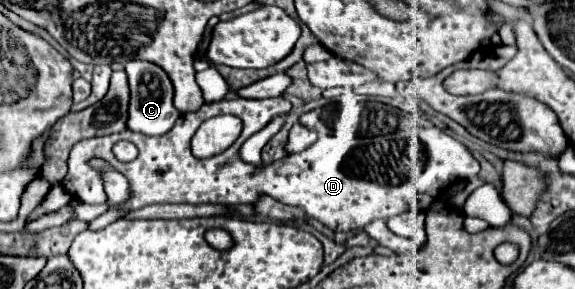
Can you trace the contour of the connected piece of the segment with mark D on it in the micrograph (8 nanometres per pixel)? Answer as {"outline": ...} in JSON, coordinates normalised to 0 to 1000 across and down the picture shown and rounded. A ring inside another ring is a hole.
{"outline":[[[390,339],[383,353],[355,360],[344,388],[317,394],[303,443],[285,471],[250,471],[243,457],[209,457],[174,478],[139,484],[118,547],[118,602],[108,644],[150,706],[181,706],[181,623],[177,595],[163,588],[153,561],[160,547],[184,554],[198,588],[212,595],[230,651],[230,685],[209,713],[240,727],[254,706],[445,706],[452,678],[473,678],[477,692],[504,713],[522,713],[536,747],[563,768],[581,803],[605,803],[633,789],[654,754],[682,754],[706,727],[744,727],[751,699],[790,630],[810,623],[835,595],[831,554],[814,526],[807,498],[772,464],[765,443],[713,443],[647,478],[591,478],[560,471],[546,512],[525,519],[518,540],[494,540],[470,574],[438,574],[414,547],[414,519],[438,464],[452,457],[473,408],[497,394],[508,360],[497,339]],[[379,394],[403,394],[424,422],[417,478],[372,547],[344,554],[330,519],[330,484],[344,436]],[[205,484],[230,484],[240,512],[240,547],[230,561],[209,561],[195,533],[195,505]]]}

